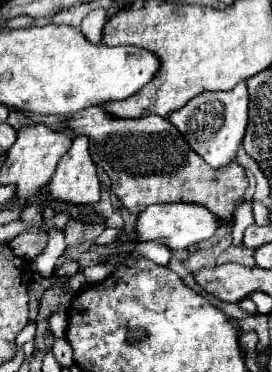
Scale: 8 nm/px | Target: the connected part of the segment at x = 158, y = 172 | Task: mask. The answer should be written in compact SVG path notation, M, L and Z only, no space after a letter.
M90 107L68 119L68 127L90 137L90 153L96 165L104 167L112 179L112 193L134 215L156 203L200 203L220 219L232 219L234 209L242 203L248 179L244 167L230 163L214 169L186 145L182 133L158 115L138 119L120 119L108 115L102 107Z

